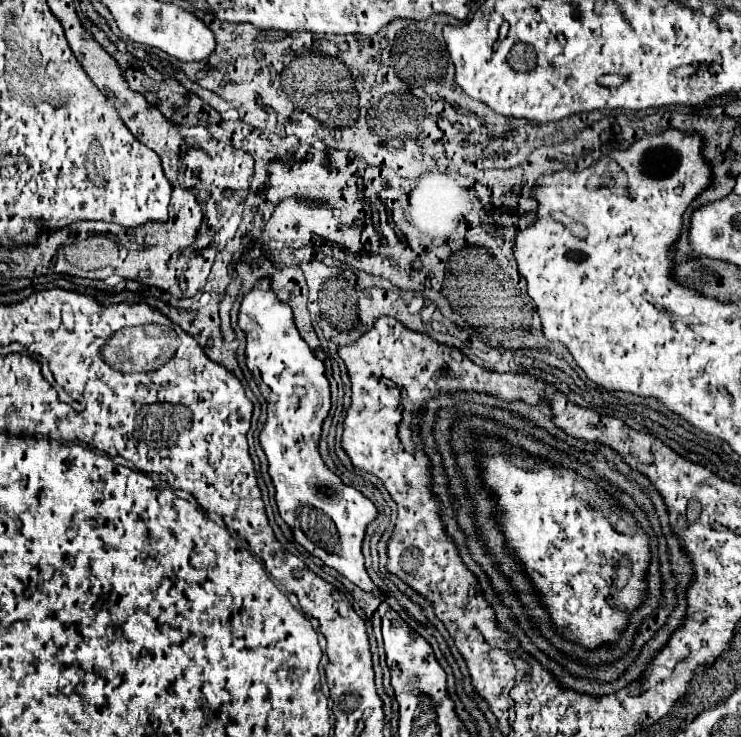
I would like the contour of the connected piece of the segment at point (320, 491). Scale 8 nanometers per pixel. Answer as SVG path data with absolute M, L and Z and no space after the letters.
M262 279L242 299L238 325L246 333L246 341L248 341L248 347L246 347L248 369L254 375L254 379L260 383L260 389L268 401L268 421L260 433L260 445L268 457L268 473L270 473L272 483L276 487L276 505L278 505L280 517L292 529L294 539L308 553L318 557L324 565L336 569L340 575L350 579L362 591L370 591L370 593L380 591L374 585L374 581L370 579L370 575L364 567L364 555L362 555L362 541L366 535L366 527L378 517L378 509L360 491L344 485L342 479L326 467L326 463L318 451L322 423L328 417L330 403L332 403L330 401L330 383L326 379L324 363L320 359L316 359L314 353L308 349L306 341L300 337L298 329L294 325L294 315L292 315L290 307L276 299L276 295L270 291L268 279Z

